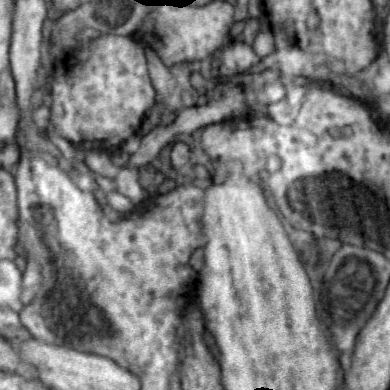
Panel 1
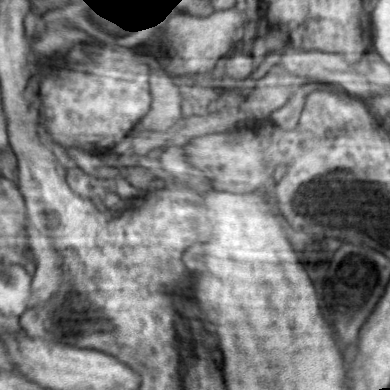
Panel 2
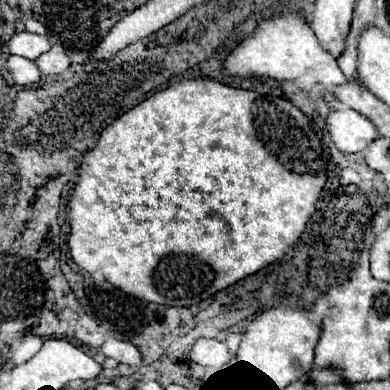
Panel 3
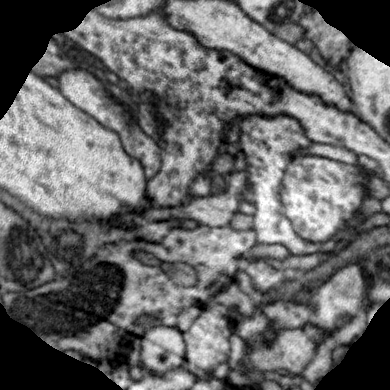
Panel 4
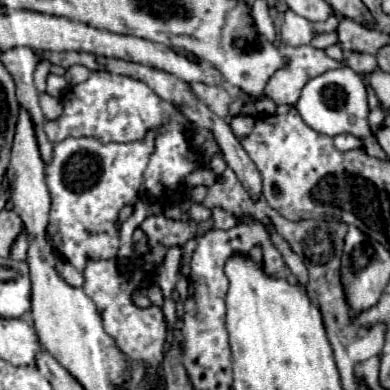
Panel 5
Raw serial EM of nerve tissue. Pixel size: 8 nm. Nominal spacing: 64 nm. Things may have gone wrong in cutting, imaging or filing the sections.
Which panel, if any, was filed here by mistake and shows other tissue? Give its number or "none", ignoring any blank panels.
3

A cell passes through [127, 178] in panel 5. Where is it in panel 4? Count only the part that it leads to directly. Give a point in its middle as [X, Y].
[267, 144]

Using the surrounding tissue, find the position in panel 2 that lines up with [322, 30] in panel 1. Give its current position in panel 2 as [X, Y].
[313, 27]

